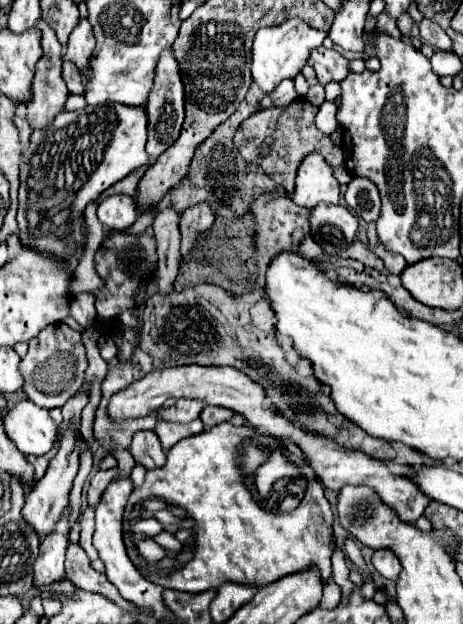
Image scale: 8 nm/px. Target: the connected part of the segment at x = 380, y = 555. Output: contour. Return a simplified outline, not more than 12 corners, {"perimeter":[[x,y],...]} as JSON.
{"perimeter":[[389,550],[373,554],[373,566],[387,580],[401,572],[397,556]]}

